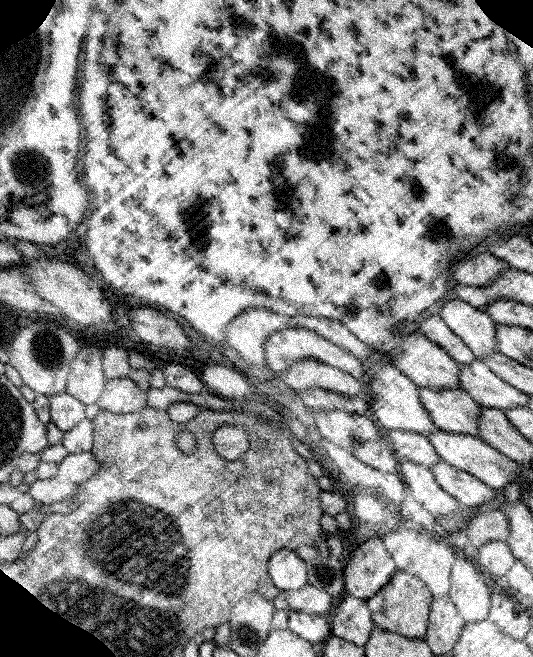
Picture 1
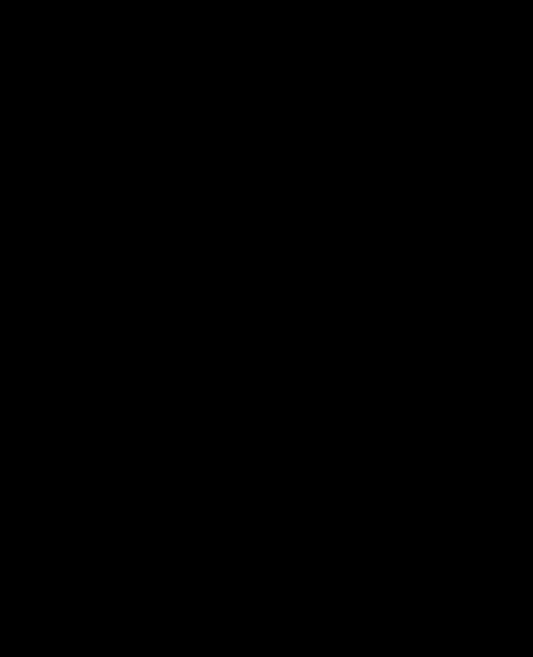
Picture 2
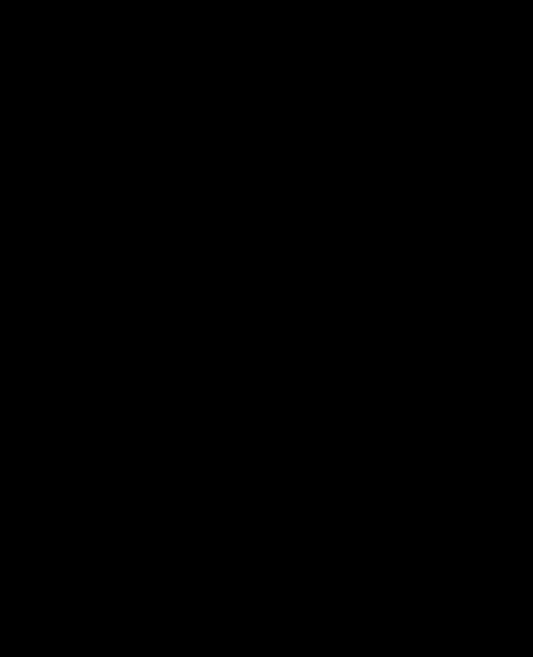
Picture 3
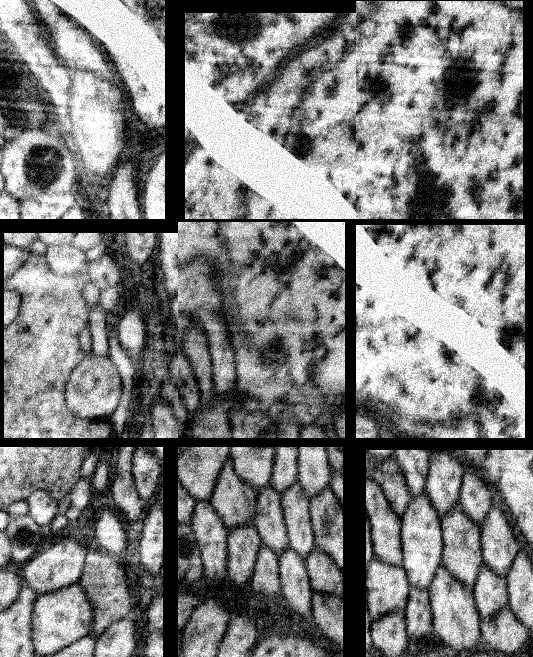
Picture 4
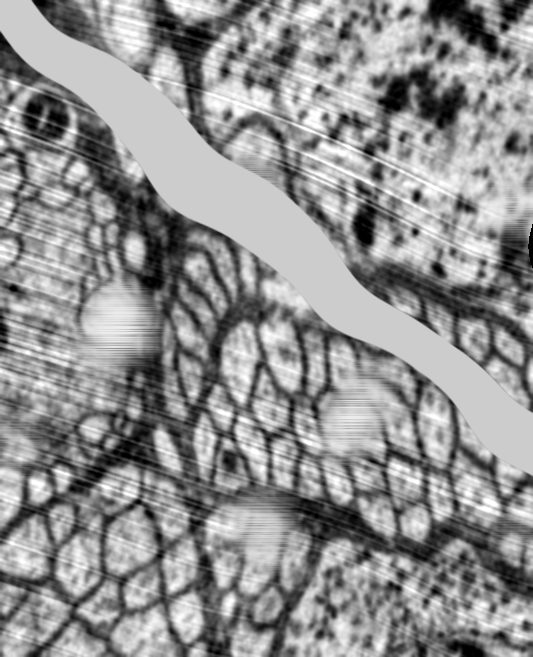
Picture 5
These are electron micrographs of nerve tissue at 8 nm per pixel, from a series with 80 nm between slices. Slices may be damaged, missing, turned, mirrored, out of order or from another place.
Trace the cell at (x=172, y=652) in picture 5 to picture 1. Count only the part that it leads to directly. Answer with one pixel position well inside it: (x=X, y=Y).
(x=484, y=651)

